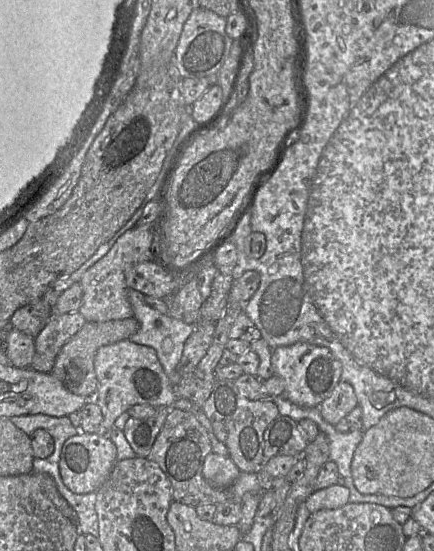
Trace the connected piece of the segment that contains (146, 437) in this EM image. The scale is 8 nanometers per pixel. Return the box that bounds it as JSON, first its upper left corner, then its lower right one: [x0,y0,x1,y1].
[123,407,171,456]

